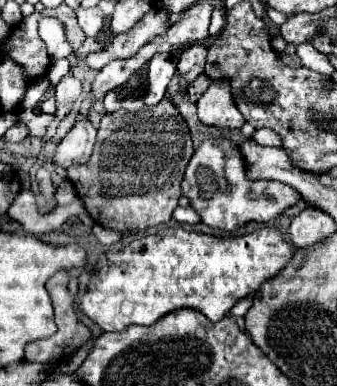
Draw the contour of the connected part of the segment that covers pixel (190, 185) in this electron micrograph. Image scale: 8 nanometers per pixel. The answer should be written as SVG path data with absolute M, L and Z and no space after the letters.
M208 139L192 155L184 181L182 193L190 199L190 205L202 217L202 223L234 233L250 221L266 223L284 213L300 201L300 193L290 185L278 181L250 181L246 179L246 167L240 149L228 139Z

